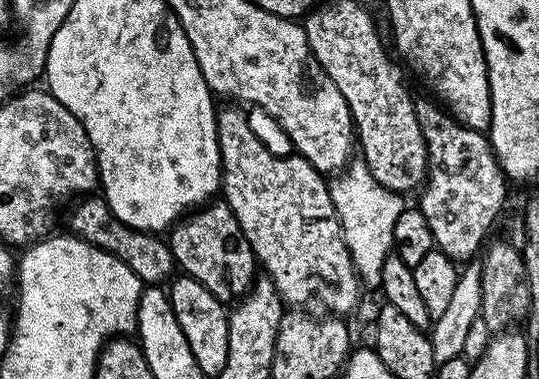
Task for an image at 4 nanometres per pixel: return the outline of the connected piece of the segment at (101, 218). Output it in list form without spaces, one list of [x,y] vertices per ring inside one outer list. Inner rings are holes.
[[[83,197],[71,209],[70,234],[77,239],[85,240],[86,243],[91,243],[97,249],[105,249],[105,253],[113,253],[113,257],[125,261],[125,265],[129,265],[129,269],[133,269],[133,273],[137,273],[137,277],[144,285],[166,284],[176,274],[177,264],[171,256],[170,246],[164,240],[162,243],[159,240],[162,238],[158,234],[150,231],[138,231],[122,223],[111,212],[106,199]]]

